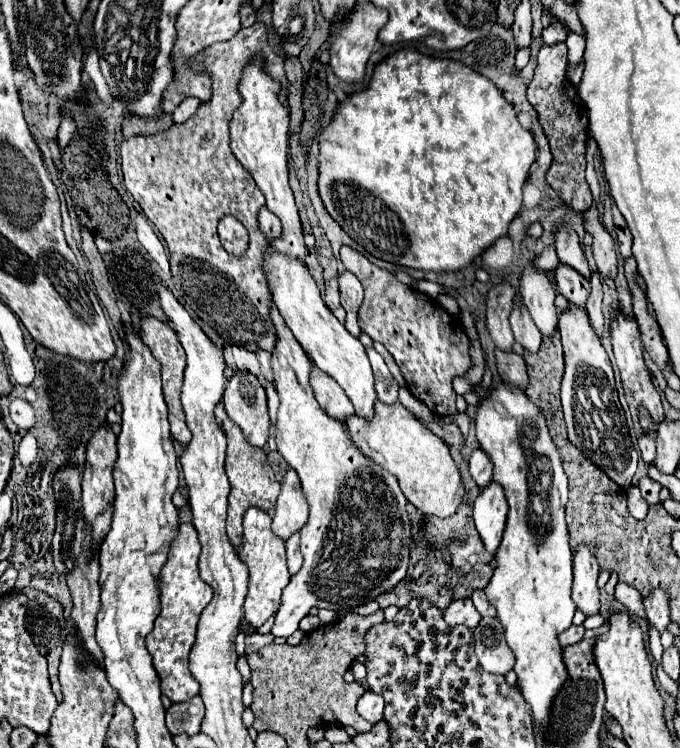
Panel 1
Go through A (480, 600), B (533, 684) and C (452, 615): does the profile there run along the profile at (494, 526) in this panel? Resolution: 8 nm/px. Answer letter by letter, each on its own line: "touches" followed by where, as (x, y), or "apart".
A: apart
B: touches (506, 514)
C: apart

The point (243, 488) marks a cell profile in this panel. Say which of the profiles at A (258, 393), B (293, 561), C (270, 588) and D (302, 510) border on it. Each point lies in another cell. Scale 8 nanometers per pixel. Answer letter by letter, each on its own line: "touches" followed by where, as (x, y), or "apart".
A: touches (240, 428)
B: apart
C: touches (242, 521)
D: touches (278, 495)

